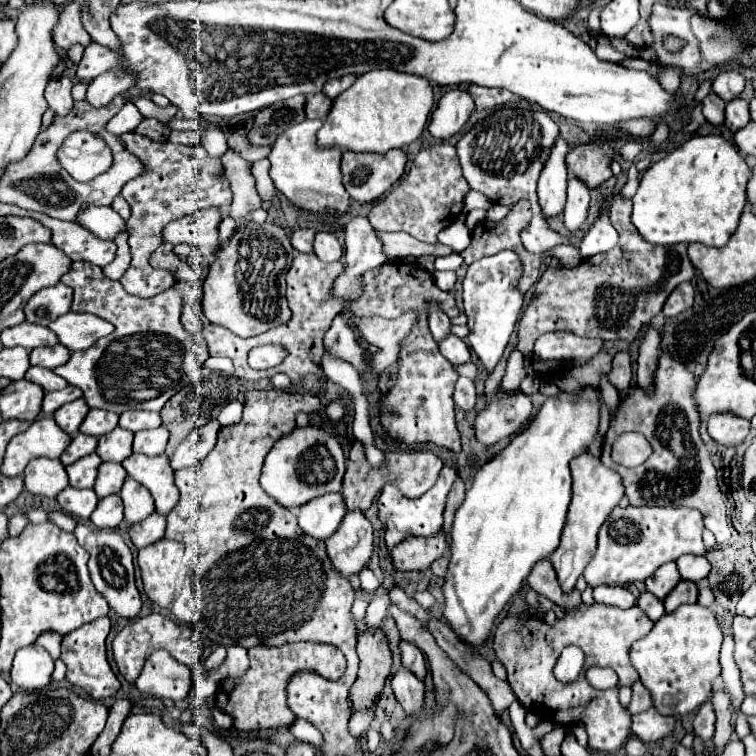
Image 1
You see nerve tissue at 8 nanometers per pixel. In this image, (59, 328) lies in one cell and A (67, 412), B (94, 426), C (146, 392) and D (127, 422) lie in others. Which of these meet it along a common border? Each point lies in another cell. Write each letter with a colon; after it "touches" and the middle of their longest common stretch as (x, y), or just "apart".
A: apart
B: apart
C: touches (98, 338)
D: apart

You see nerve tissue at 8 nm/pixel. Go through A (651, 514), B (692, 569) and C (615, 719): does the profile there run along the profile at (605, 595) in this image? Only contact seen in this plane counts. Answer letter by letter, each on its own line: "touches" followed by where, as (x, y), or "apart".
A: touches (611, 584)
B: apart
C: touches (615, 605)

